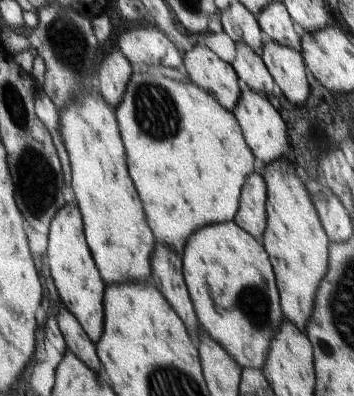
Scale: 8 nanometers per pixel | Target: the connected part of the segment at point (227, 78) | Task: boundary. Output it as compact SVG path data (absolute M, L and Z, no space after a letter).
M199 44L192 50L183 52L183 63L194 84L214 96L226 110L233 112L241 91L238 87L238 75L231 63Z

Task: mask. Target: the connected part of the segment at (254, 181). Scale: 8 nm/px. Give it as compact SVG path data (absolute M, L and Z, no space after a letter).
M250 174L244 182L240 198L240 208L234 222L262 243L266 230L266 183L261 174Z

